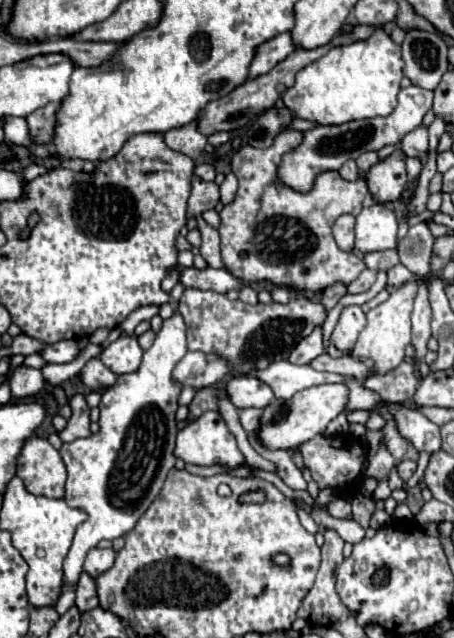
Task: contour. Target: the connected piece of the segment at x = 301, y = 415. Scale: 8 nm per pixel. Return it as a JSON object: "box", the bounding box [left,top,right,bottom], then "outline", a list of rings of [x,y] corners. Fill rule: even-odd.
{"box":[260,382,348,450],"outline":[[[344,382],[338,384],[322,384],[312,386],[308,390],[302,390],[300,394],[294,394],[288,402],[272,400],[264,408],[262,416],[262,428],[260,428],[260,440],[268,448],[284,448],[284,450],[296,450],[306,440],[312,440],[316,434],[324,432],[326,426],[346,410],[348,406],[348,386]]]}

